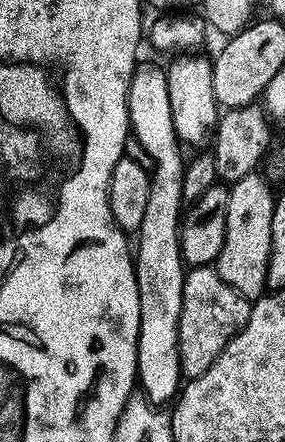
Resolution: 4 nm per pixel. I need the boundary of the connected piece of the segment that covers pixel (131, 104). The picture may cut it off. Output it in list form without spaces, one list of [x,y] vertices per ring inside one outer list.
[[[140,60],[133,68],[132,79],[128,87],[129,127],[133,139],[141,143],[149,155],[152,166],[150,170],[150,196],[146,202],[142,224],[135,235],[135,266],[137,268],[137,284],[139,285],[139,341],[137,342],[137,378],[140,390],[146,399],[154,405],[165,405],[165,402],[176,400],[179,388],[183,383],[181,362],[179,361],[179,345],[177,329],[179,313],[183,305],[183,281],[186,266],[181,260],[181,246],[178,233],[180,218],[183,214],[182,197],[185,157],[181,155],[181,142],[177,138],[174,122],[171,120],[171,103],[167,90],[166,68],[151,61]]]

